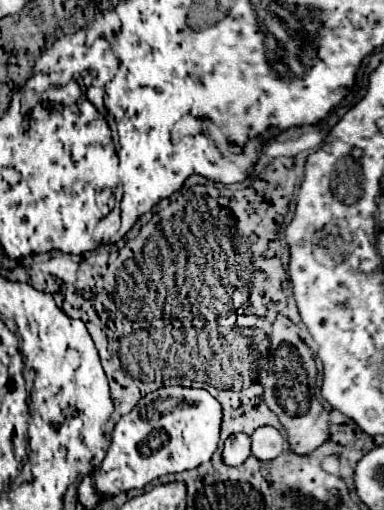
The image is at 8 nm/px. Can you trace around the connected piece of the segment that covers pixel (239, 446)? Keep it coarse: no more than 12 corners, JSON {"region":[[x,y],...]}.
{"region":[[229,436],[223,462],[243,464],[251,454],[251,436]]}

